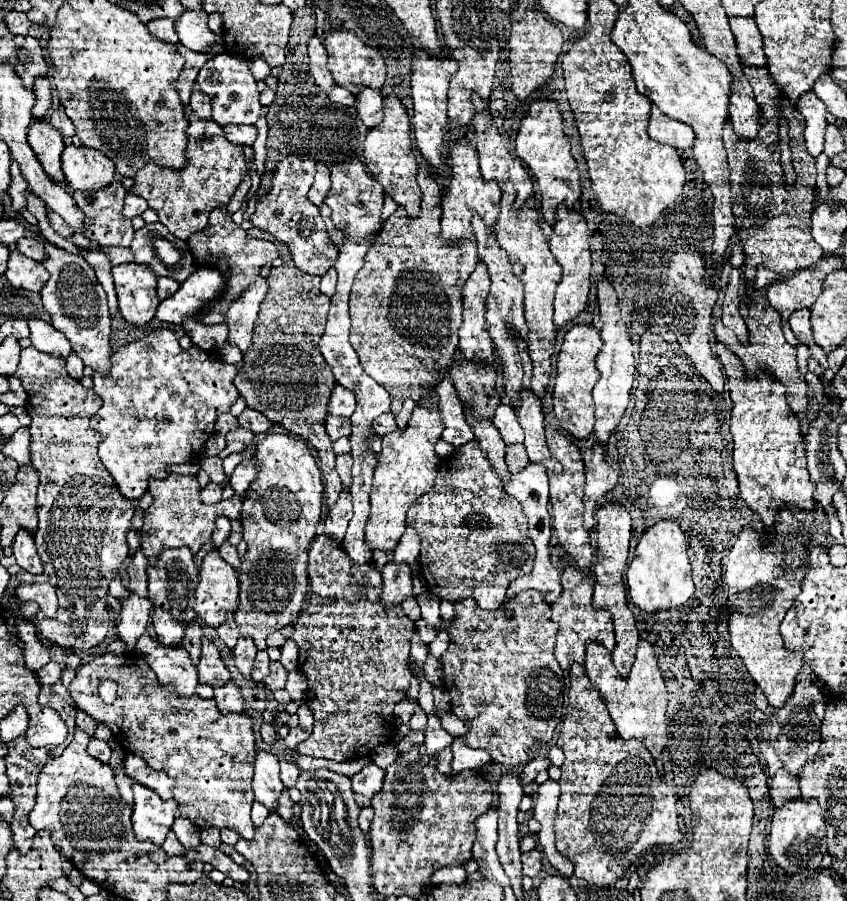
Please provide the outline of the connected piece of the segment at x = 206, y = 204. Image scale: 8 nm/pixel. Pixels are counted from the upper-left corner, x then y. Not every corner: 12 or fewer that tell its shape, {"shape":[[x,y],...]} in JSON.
{"shape":[[225,136],[187,138],[181,172],[145,164],[131,192],[187,242],[247,172]]}

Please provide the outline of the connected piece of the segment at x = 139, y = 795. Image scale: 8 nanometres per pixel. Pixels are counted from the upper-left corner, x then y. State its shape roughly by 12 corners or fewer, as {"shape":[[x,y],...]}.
{"shape":[[133,784],[137,840],[161,846],[177,802]]}

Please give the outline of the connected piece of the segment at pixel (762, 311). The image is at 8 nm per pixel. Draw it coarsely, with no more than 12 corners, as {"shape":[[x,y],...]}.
{"shape":[[759,292],[741,302],[749,344],[723,344],[745,370],[769,370],[793,412],[807,408],[797,352]]}

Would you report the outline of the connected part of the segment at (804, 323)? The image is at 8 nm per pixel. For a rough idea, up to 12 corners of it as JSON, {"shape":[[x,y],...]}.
{"shape":[[809,310],[791,314],[789,324],[797,342],[813,344]]}

